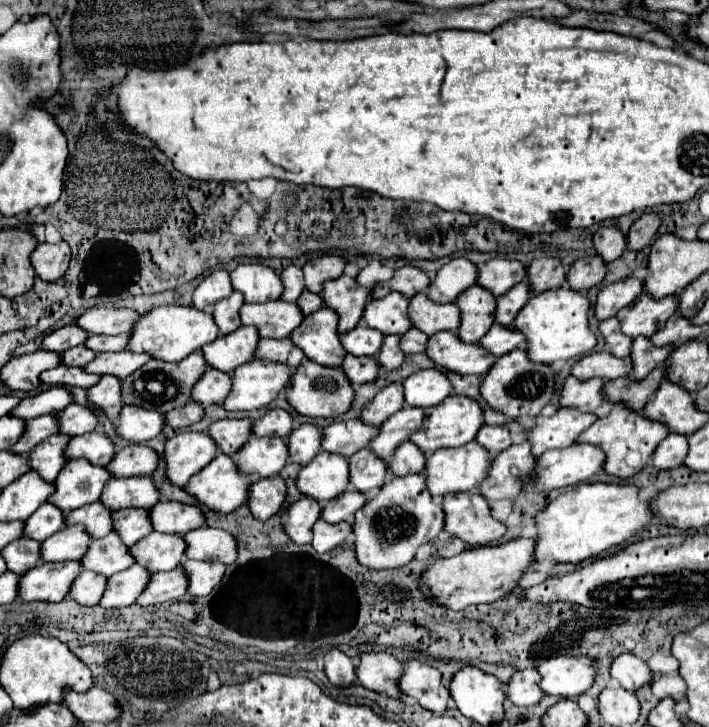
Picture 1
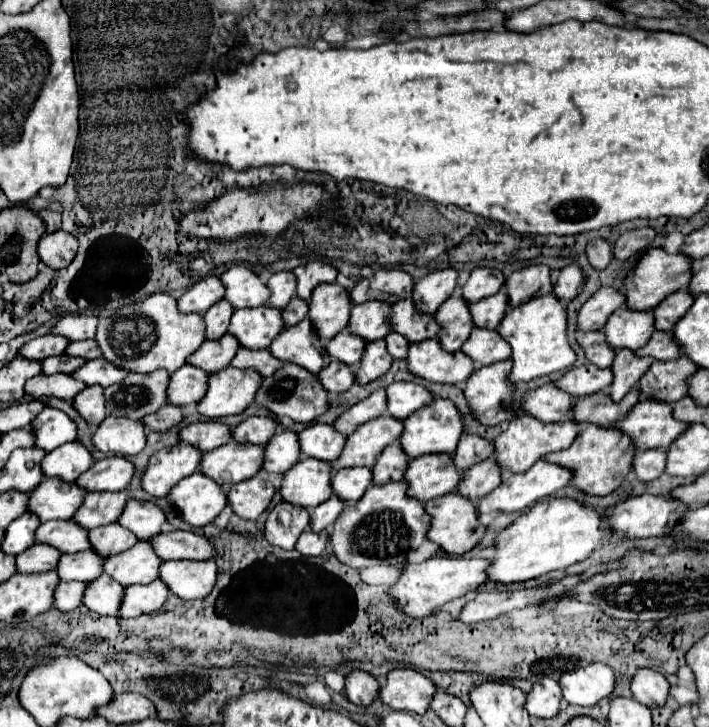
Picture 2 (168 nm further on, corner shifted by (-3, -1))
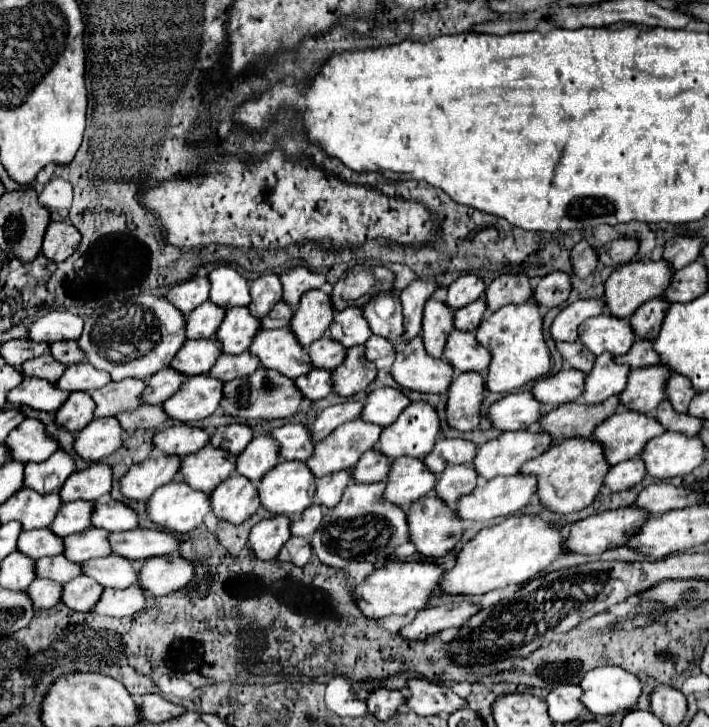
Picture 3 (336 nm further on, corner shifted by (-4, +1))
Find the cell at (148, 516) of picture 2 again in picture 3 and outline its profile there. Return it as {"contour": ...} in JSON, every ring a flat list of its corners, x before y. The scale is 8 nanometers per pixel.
{"contour":[[110,495,100,497,94,507,94,527,106,531,132,531,138,529,138,515,122,501,114,501]]}

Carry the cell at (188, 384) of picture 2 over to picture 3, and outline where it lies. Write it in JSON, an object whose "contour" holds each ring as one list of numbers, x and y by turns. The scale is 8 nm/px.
{"contour":[[162,369,162,373,154,373,150,377,150,385,146,387,146,401,150,405,162,405,168,397,178,393,178,389,184,385,188,375,176,371,176,369]]}

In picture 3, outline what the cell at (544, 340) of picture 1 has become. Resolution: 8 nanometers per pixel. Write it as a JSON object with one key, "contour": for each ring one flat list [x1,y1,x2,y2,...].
{"contour":[[528,301,522,305,506,305,482,321,476,331,480,345,492,351,492,363,486,373,486,389,492,393,510,393,516,391,544,375,552,369,552,355,544,339,542,331,544,315,542,307,536,301]]}

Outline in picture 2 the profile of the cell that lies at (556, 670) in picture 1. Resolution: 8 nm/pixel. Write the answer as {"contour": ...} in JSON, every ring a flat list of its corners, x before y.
{"contour":[[591,663,561,675,563,699,571,705,593,707,601,699,609,699,615,689,615,673,605,663]]}

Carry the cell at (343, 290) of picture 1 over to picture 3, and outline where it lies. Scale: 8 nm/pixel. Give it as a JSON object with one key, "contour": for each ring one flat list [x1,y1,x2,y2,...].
{"contour":[[312,289,302,295,298,309,294,311,294,319,290,327,302,345,308,349,312,341,320,339,334,319,334,307,330,295,322,289]]}

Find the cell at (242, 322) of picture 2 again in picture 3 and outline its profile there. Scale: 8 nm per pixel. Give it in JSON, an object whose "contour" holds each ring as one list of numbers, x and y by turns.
{"contour":[[234,307,226,311,226,317,216,333,216,339,222,341,222,351,240,355,248,351,252,339,262,329,260,319,250,315,248,307]]}

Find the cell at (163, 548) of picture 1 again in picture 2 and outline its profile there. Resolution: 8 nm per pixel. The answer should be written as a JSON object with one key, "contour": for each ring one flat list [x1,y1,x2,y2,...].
{"contour":[[137,541,125,553,103,561,103,571,121,585,145,585,157,579,161,559,153,553,147,541]]}

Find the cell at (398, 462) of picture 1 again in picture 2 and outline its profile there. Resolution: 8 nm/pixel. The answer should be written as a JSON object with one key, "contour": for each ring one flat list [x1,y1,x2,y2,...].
{"contour":[[391,443,381,451,377,457,373,471,373,481,375,483,389,483,389,481,401,481,403,473,407,467,407,455,397,443]]}

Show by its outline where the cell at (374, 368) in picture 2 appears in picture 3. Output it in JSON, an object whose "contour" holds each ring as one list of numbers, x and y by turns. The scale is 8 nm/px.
{"contour":[[364,345,348,349,346,361,332,373,334,391,342,397,352,397,364,391,376,379,376,365,364,357]]}

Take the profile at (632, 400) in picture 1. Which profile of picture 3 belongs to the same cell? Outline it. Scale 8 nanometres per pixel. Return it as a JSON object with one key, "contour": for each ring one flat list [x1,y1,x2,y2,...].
{"contour":[[618,397,606,399,602,405,582,405,582,403,564,403,556,409,544,413,542,429,552,435,554,441,562,437,592,437,594,429,614,415,620,407]]}

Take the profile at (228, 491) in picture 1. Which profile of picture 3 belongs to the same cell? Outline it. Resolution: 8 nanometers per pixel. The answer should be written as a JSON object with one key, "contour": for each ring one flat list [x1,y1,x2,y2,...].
{"contour":[[186,481,162,485,148,501,150,519,174,533,188,533,200,527,210,511,210,495,192,489]]}

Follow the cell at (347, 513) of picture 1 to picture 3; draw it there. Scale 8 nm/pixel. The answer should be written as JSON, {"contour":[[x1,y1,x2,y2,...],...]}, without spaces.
{"contour":[[312,505,310,509,306,509,306,513,302,513,300,519,296,519,292,523,292,535,312,537,314,531,318,529,322,517,324,517,324,509,320,505]]}

